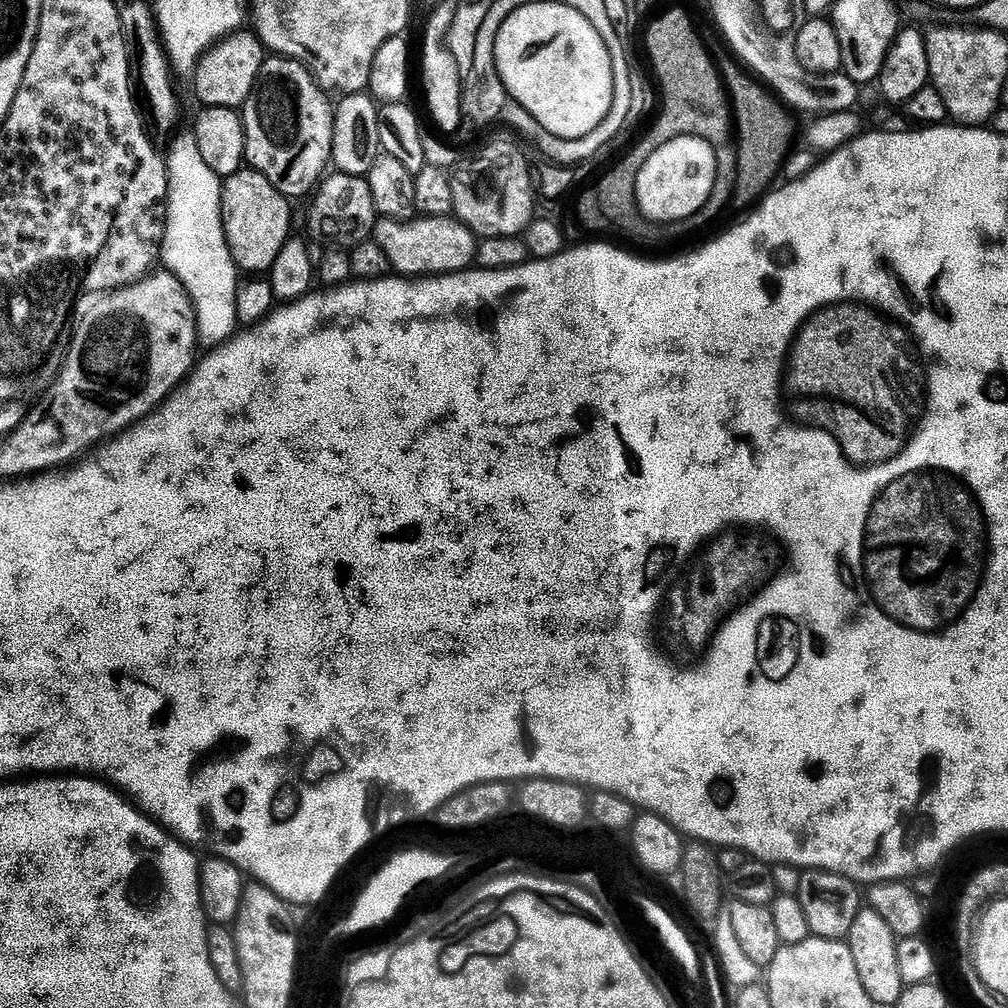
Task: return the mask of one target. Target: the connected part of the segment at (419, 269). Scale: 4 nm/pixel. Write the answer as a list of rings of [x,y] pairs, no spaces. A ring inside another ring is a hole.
[[[420,216],[411,220],[377,219],[374,239],[401,277],[445,276],[473,267],[478,238],[452,216]]]

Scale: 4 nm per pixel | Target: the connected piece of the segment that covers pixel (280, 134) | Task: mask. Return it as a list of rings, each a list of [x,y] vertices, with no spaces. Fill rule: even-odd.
[[[272,54],[265,59],[262,70],[256,79],[254,90],[250,94],[248,101],[244,104],[242,109],[244,133],[246,134],[244,158],[247,167],[251,168],[253,172],[261,172],[261,174],[286,197],[295,198],[295,196],[302,196],[308,191],[311,193],[313,188],[317,185],[317,182],[325,175],[326,169],[324,169],[324,167],[329,167],[332,158],[332,135],[334,134],[334,104],[333,101],[330,102],[328,100],[331,100],[329,93],[325,92],[324,89],[317,84],[305,64],[300,63],[299,60],[292,60],[289,56],[277,56]]]

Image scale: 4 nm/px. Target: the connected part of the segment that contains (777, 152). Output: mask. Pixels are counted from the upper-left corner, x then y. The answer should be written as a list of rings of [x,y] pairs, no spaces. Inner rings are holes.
[[[731,55],[728,56],[719,57],[718,67],[731,111],[736,111],[734,132],[737,172],[743,176],[736,183],[731,203],[748,210],[773,187],[772,179],[781,175],[784,162],[793,151],[793,113],[755,75],[749,74]]]

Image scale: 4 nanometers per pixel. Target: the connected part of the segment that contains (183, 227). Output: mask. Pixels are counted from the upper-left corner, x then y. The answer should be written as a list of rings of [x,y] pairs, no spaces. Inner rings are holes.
[[[195,131],[184,132],[166,152],[168,162],[168,198],[163,217],[164,239],[160,245],[162,264],[182,282],[196,311],[196,335],[208,346],[228,343],[238,328],[236,290],[238,269],[226,242],[218,174],[206,166],[198,150]],[[168,208],[168,216],[167,216]]]

